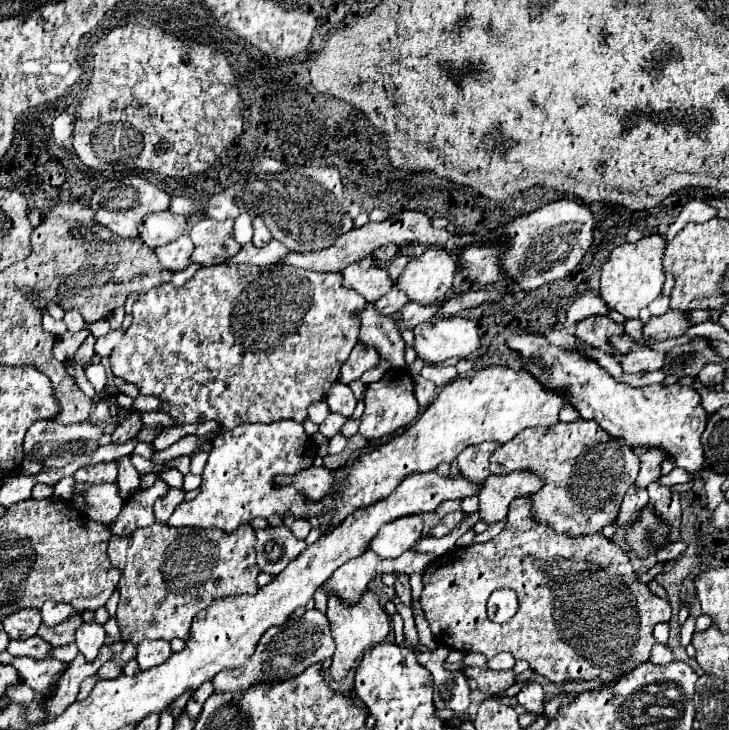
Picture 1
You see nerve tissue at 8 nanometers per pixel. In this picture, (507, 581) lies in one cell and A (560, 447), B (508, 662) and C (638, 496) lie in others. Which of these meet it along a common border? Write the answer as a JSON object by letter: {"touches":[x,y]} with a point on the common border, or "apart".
{"A":{"touches":[550,528]},"B":{"touches":[504,652]},"C":{"touches":[605,535]}}

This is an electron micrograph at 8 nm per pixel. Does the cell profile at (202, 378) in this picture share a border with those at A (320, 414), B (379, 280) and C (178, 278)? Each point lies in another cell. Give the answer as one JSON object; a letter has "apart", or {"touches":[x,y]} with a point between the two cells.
{"A":{"touches":[311,404]},"B":{"touches":[352,288]},"C":{"touches":[187,281]}}

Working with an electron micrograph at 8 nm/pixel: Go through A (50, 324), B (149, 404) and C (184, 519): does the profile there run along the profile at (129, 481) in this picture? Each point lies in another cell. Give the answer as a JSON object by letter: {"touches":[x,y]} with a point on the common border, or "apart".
{"A":"apart","B":"apart","C":"apart"}

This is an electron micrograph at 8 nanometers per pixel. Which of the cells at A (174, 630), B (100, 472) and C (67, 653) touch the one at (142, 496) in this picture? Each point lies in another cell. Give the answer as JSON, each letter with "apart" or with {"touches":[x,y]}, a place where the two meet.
{"A":{"touches":[133,531]},"B":"apart","C":"apart"}

